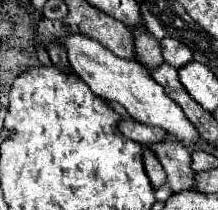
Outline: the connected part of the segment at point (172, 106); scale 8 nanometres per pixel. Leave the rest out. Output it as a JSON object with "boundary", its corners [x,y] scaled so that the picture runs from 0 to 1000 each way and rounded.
{"boundary":[[[376,157],[294,167],[266,186],[266,205],[303,233],[330,338],[413,414],[431,452],[486,481],[541,481],[624,576],[661,595],[697,595],[697,605],[725,595],[844,681],[881,681],[881,690],[908,681],[917,633],[899,624],[899,605],[853,567],[835,519],[752,443],[752,424],[679,357],[661,310],[642,310],[624,281],[532,271],[514,243],[468,224],[450,195]]]}

